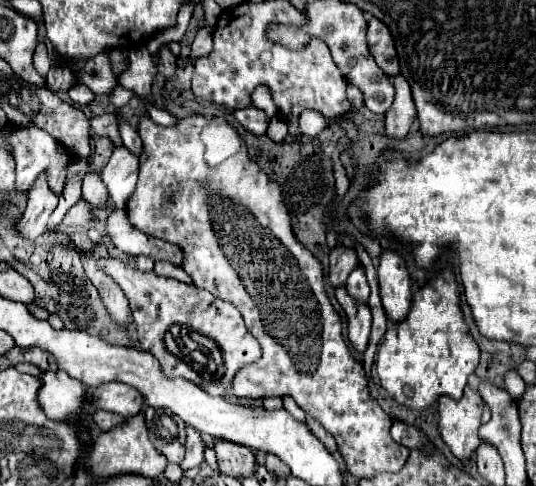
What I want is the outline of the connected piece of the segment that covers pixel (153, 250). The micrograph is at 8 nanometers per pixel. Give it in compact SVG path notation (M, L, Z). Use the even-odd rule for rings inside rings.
M112 210L110 212L108 234L110 234L112 244L124 254L148 256L154 262L166 260L178 268L184 262L184 254L176 244L170 244L166 240L160 240L160 238L154 238L154 236L140 232L138 228L134 228L128 222L128 214L124 210Z

